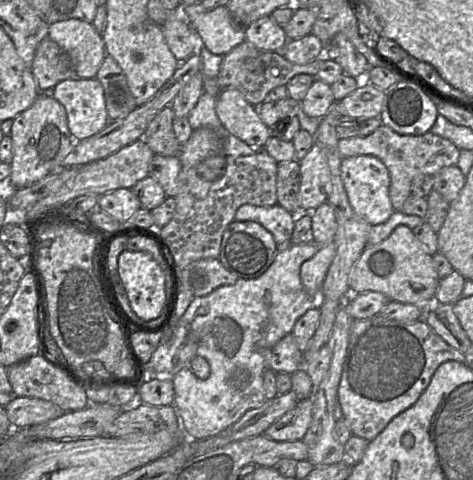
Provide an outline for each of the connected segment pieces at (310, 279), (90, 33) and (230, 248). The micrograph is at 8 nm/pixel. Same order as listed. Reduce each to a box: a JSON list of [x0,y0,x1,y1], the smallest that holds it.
[[300,242,335,298],[47,18,106,78],[218,222,279,279]]

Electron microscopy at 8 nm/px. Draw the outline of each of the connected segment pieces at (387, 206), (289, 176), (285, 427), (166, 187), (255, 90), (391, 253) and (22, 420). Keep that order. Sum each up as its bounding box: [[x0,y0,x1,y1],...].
[[341,155,394,225],[277,159,301,215],[265,397,312,441],[149,155,181,198],[217,40,320,107],[350,225,441,312],[4,397,64,428]]

